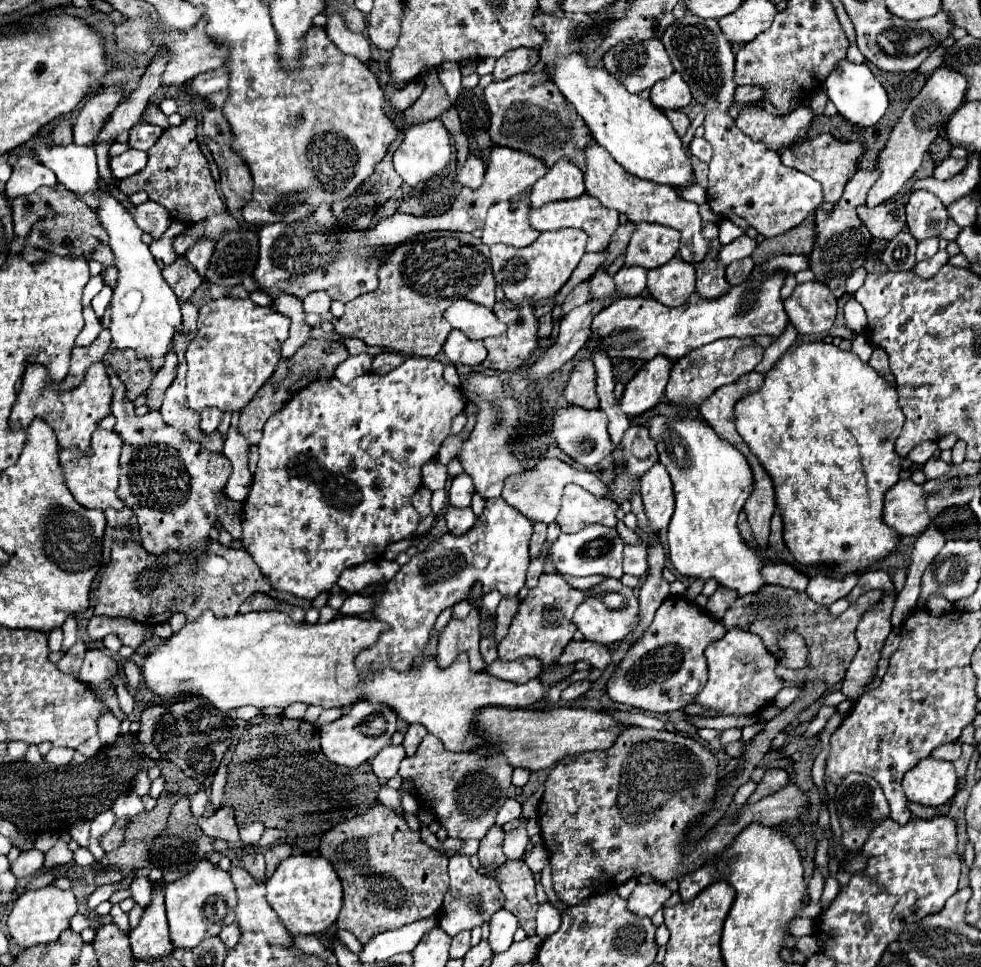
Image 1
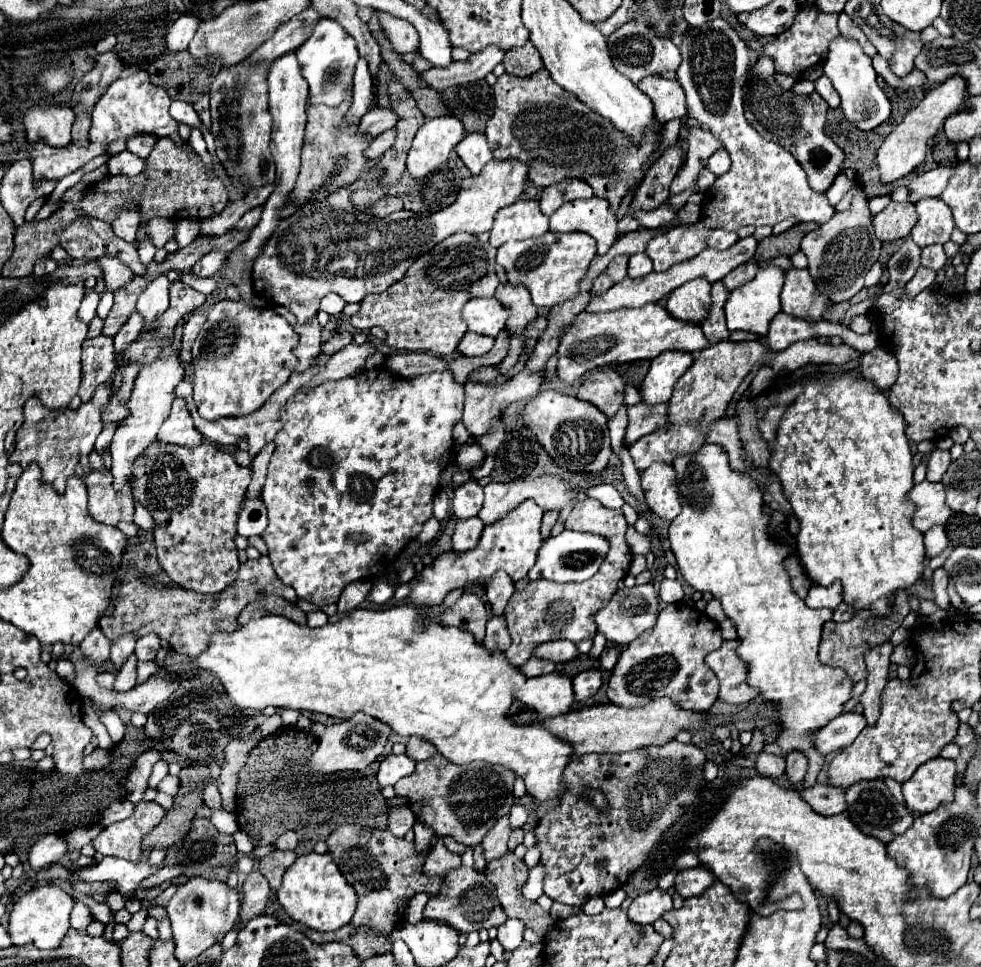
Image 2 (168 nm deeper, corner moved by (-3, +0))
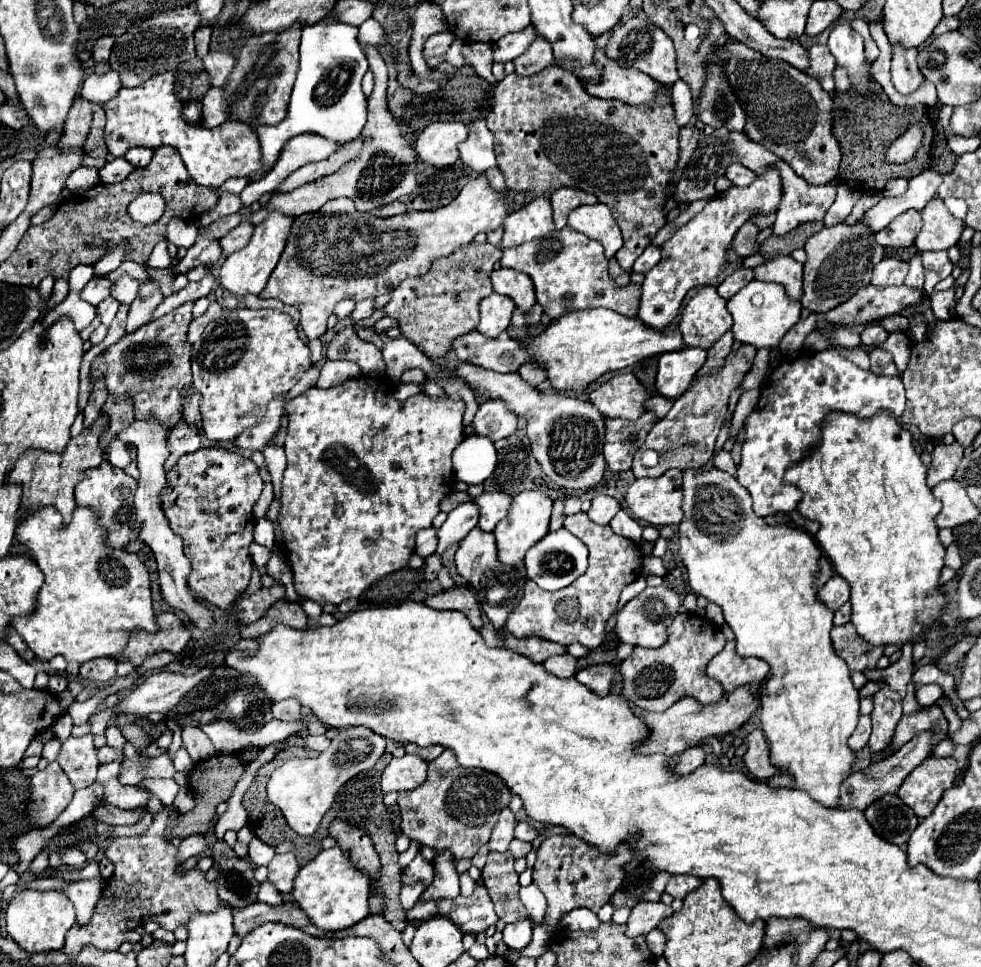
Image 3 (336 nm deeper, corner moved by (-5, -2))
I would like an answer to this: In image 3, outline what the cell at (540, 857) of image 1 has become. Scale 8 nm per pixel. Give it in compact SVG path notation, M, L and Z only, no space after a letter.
M531 883L527 887L521 887L521 901L523 901L523 905L529 911L531 923L533 925L541 923L541 919L545 915L545 907L547 907L545 905L545 895L541 893L541 889L535 883Z

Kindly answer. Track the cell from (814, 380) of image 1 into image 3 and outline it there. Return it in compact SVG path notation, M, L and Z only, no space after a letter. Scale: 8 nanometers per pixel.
M883 409L871 419L831 411L823 419L819 445L785 471L783 481L799 487L803 493L797 505L799 513L821 525L815 533L819 549L831 561L835 573L851 585L851 623L871 645L915 641L921 631L939 619L939 611L947 601L939 591L945 547L939 543L937 527L933 523L935 515L941 511L941 503L933 499L925 475L927 467L913 449L911 433Z

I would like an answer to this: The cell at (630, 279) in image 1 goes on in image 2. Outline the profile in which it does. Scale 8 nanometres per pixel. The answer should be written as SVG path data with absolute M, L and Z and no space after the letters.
M647 253L631 255L631 259L629 259L629 277L643 277L651 271L653 271L653 263L651 263Z

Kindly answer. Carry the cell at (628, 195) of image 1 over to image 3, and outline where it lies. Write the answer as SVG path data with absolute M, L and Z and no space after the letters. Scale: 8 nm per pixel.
M747 221L747 223L735 233L733 243L731 243L731 251L735 251L735 253L741 255L741 257L753 255L753 247L755 247L755 237L757 237L757 233L759 233L759 229L757 229L751 221Z

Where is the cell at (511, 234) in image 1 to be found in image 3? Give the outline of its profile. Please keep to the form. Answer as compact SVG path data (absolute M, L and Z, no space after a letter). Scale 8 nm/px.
M535 197L529 205L509 213L503 223L505 233L501 247L513 247L551 233L555 229L551 215L553 211L547 197Z

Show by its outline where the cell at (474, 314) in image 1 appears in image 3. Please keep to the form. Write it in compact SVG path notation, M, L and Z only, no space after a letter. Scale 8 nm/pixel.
M491 293L489 297L485 297L479 303L481 319L479 319L477 331L487 337L501 335L509 327L509 319L511 319L513 309L515 309L515 303L511 303L511 299L503 297L499 293Z

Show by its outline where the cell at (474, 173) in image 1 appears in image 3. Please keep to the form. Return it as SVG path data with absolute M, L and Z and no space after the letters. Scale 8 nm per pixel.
M475 121L469 125L469 137L463 143L459 143L459 157L477 173L495 167L493 135L487 129L485 121Z

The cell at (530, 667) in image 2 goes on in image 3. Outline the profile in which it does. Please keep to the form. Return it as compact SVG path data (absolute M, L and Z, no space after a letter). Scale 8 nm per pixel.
M569 653L555 655L555 657L549 657L543 663L543 667L545 667L545 671L549 671L555 677L573 677L577 671L577 659L571 657Z

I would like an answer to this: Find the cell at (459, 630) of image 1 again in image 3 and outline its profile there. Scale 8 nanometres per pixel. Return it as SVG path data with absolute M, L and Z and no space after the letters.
M455 587L455 589L449 589L449 591L441 591L437 595L431 595L431 597L427 597L425 605L431 607L431 609L441 609L441 611L443 609L461 611L469 617L471 625L477 631L481 631L481 627L483 627L479 603L477 603L475 595L471 593L471 589L467 589L467 587Z

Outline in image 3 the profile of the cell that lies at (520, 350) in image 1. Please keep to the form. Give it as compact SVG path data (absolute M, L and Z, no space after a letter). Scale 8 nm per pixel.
M497 269L491 275L491 283L493 283L493 291L511 297L521 313L531 311L531 307L537 303L533 283L523 273L511 269Z

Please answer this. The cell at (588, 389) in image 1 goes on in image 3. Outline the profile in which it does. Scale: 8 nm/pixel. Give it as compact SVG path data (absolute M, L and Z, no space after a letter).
M633 373L615 375L589 393L589 401L595 403L605 417L629 421L639 419L639 415L645 411L643 403L647 397L645 387Z

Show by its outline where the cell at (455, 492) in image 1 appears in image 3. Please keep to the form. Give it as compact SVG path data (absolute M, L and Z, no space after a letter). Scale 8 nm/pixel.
M473 499L457 505L447 515L447 521L437 531L437 537L439 537L437 555L441 555L447 549L447 545L451 545L455 541L461 541L477 525L477 521L479 521L479 507Z

